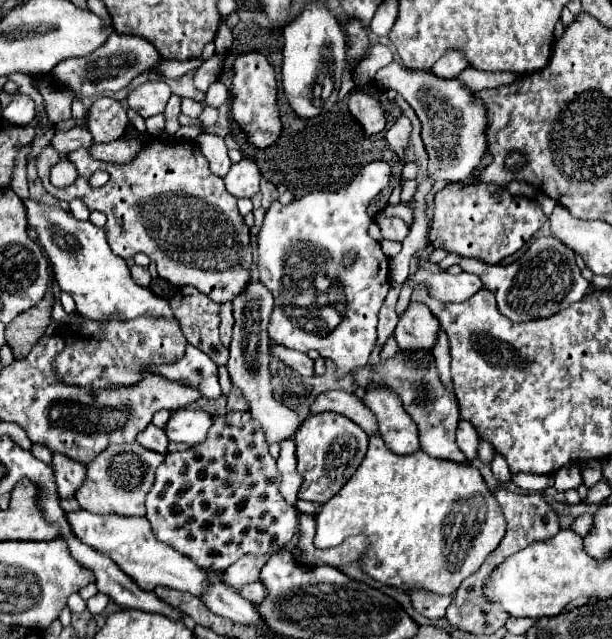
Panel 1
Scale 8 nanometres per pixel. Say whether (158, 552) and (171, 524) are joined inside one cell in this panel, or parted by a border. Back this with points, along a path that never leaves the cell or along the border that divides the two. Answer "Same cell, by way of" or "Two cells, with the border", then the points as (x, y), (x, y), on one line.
Two cells, with the border (146, 517), (151, 523), (156, 539), (165, 544), (170, 544), (176, 551), (190, 556), (195, 560), (198, 567), (204, 568), (206, 571), (224, 571)

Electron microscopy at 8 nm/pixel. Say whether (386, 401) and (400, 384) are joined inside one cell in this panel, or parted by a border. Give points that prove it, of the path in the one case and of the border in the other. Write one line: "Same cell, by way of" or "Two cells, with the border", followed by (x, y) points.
Two cells, with the border (363, 393), (370, 392), (372, 389), (386, 388), (400, 396), (403, 408), (417, 425), (421, 449)

